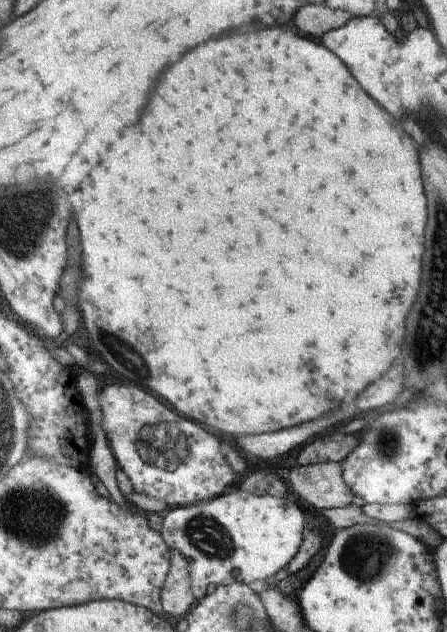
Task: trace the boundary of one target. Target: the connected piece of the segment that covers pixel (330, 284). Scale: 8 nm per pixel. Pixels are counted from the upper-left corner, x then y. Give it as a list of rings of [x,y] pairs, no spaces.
[[[282,26],[278,28],[264,28],[254,34],[230,34],[212,42],[206,42],[204,46],[198,46],[196,50],[190,50],[168,74],[164,74],[164,82],[160,82],[160,90],[156,90],[156,98],[152,98],[152,106],[148,106],[148,114],[144,114],[142,124],[138,128],[138,142],[134,148],[134,138],[120,138],[120,144],[112,146],[112,154],[96,166],[96,174],[84,182],[84,194],[80,194],[80,206],[78,206],[78,224],[82,230],[82,250],[84,250],[84,272],[86,280],[82,284],[80,294],[80,306],[86,318],[88,332],[94,340],[94,348],[98,350],[114,370],[118,370],[128,380],[136,382],[138,386],[150,388],[160,394],[166,402],[172,402],[180,414],[188,418],[196,418],[198,422],[206,422],[208,426],[232,434],[232,436],[261,435],[264,432],[275,433],[284,429],[306,425],[310,421],[318,421],[328,412],[340,408],[342,404],[348,406],[354,402],[356,394],[364,390],[364,386],[378,380],[382,374],[388,372],[390,362],[398,356],[403,336],[403,319],[412,305],[412,301],[418,294],[418,278],[420,277],[420,256],[422,255],[422,234],[426,223],[426,198],[424,198],[423,184],[420,182],[420,167],[418,150],[414,148],[412,140],[402,132],[400,122],[396,122],[384,108],[380,108],[356,79],[348,72],[339,58],[336,58],[327,47],[318,42],[294,34],[292,30],[286,30]]]

